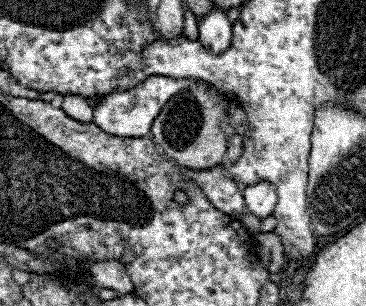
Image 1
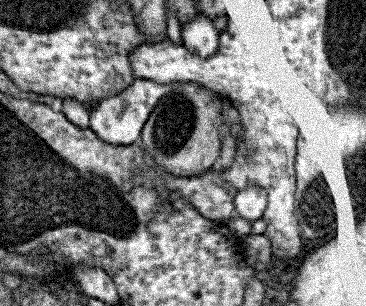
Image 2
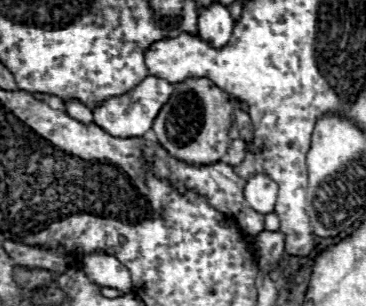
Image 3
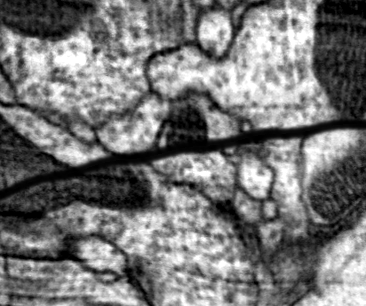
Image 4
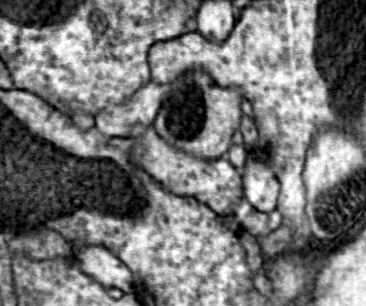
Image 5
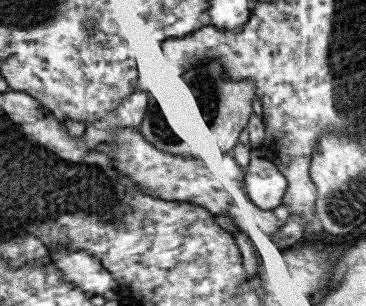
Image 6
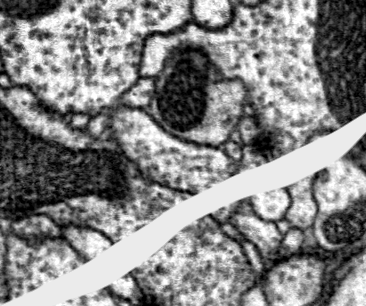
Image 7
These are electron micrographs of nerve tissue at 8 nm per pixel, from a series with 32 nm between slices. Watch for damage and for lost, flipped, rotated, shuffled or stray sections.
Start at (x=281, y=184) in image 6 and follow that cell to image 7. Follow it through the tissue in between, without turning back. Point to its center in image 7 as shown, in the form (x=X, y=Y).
(x=270, y=200)

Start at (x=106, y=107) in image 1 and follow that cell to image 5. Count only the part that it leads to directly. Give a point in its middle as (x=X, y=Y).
(x=141, y=110)

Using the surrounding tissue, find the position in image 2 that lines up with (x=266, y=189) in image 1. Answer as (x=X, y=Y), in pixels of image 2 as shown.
(x=256, y=195)

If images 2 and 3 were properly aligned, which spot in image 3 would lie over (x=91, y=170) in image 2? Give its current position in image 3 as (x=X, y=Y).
(x=99, y=161)

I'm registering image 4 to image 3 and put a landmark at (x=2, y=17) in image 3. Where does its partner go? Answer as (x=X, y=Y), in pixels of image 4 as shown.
(x=5, y=25)

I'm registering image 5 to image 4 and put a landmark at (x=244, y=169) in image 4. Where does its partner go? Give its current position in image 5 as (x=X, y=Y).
(x=251, y=182)

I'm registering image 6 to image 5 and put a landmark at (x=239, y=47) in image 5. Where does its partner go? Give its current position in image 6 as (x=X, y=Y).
(x=253, y=41)

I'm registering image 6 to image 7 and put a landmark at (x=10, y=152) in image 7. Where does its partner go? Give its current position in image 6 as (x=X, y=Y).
(x=7, y=162)

